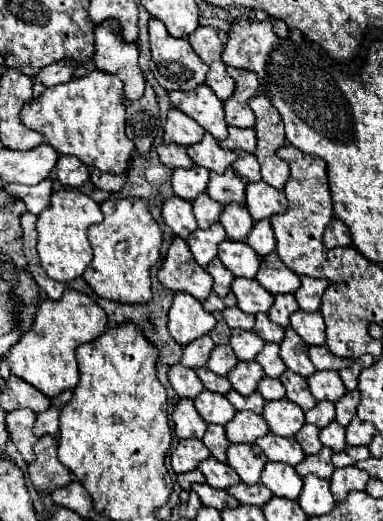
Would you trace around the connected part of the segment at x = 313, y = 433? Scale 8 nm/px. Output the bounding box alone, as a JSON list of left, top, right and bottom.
[295,424,323,454]

